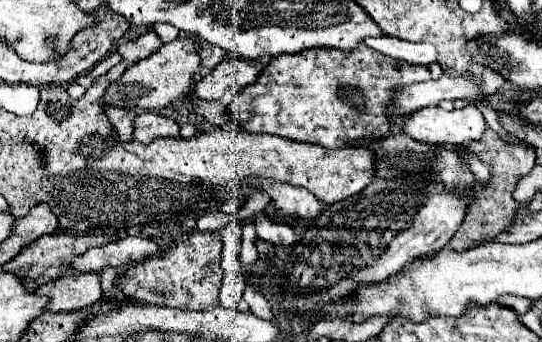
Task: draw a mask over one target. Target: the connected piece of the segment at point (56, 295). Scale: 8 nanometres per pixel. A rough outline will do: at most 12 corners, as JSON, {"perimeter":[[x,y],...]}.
{"perimeter":[[70,273],[34,291],[52,313],[82,311],[100,295],[100,273]]}

